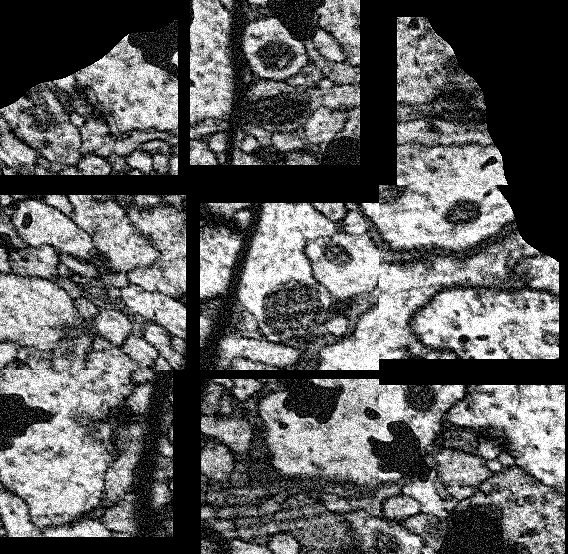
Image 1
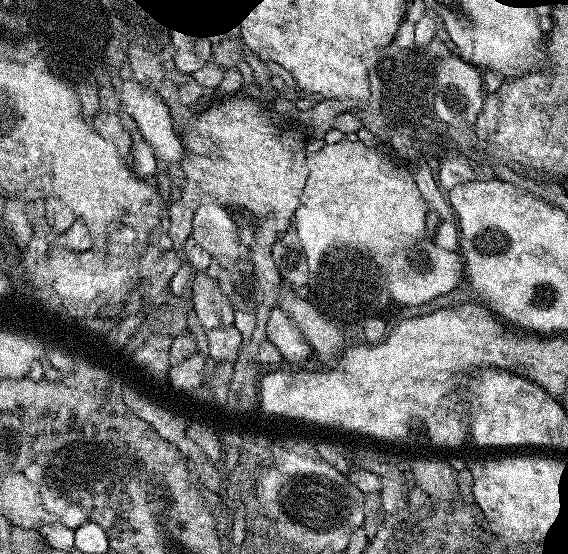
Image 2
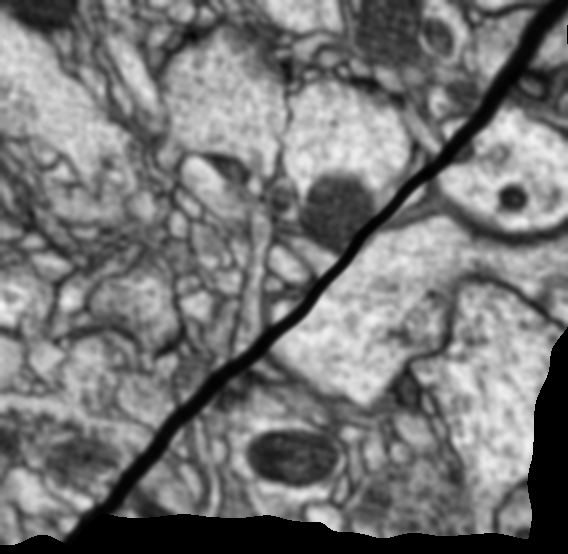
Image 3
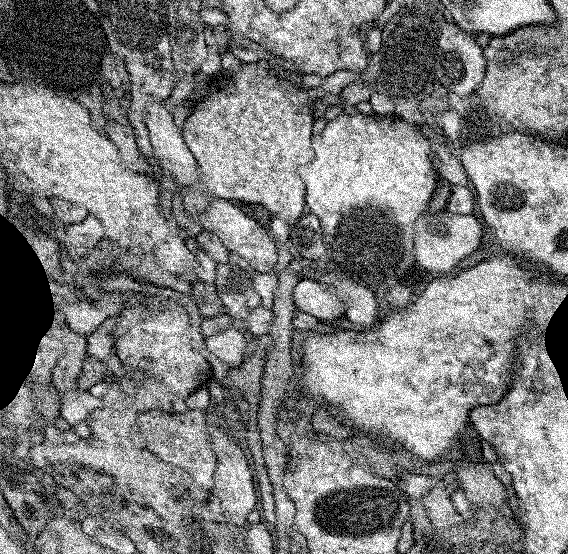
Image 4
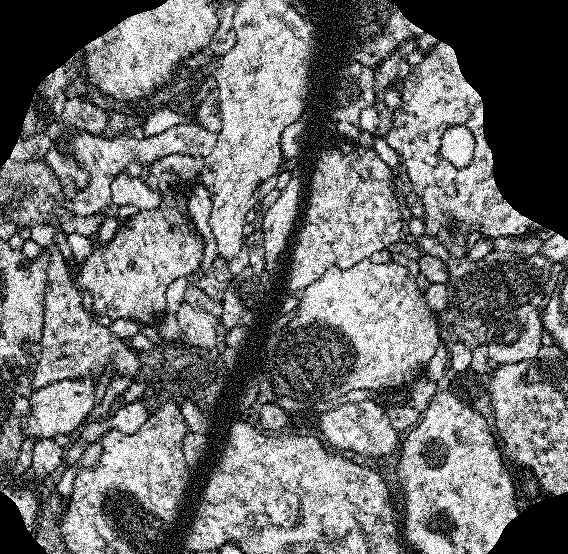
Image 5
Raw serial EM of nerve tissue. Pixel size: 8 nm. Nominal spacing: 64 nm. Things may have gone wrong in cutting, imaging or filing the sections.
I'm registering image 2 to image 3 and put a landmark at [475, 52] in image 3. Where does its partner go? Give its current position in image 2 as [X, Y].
[487, 119]

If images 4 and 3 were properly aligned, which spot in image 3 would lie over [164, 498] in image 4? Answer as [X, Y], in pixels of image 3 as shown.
[128, 456]

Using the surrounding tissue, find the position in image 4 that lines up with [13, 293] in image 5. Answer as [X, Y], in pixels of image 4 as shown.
[111, 465]

